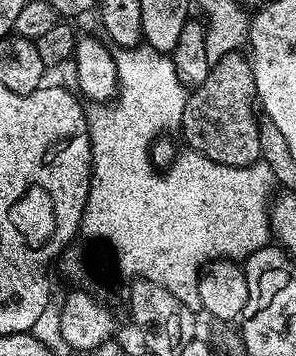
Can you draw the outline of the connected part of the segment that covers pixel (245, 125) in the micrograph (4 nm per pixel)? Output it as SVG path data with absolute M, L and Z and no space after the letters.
M230 52L216 60L204 82L187 95L180 125L180 133L193 151L217 164L237 168L249 168L251 164L262 160L258 129L260 116L256 111L259 97L254 81L254 66L243 56L238 52Z

